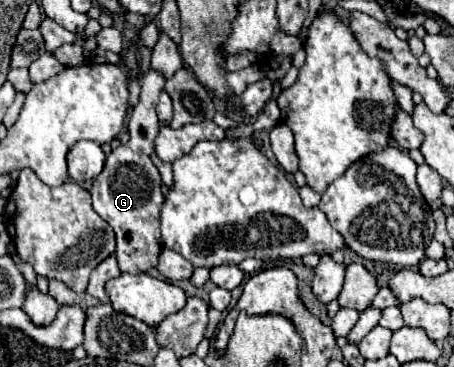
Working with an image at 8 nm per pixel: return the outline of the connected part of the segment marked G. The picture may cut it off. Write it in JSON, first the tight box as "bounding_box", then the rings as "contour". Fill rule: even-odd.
{"bounding_box":[90,68,166,274],"contour":[[[152,68],[144,74],[140,102],[130,112],[128,122],[130,140],[110,152],[104,170],[94,178],[94,184],[90,188],[92,208],[98,212],[102,220],[106,220],[112,226],[116,234],[118,266],[122,272],[130,274],[140,274],[154,268],[164,246],[160,240],[160,208],[164,198],[160,192],[158,168],[150,160],[150,154],[154,152],[152,140],[156,138],[156,132],[160,128],[154,106],[158,94],[164,88],[164,82],[166,82],[164,76],[160,76]]]}

